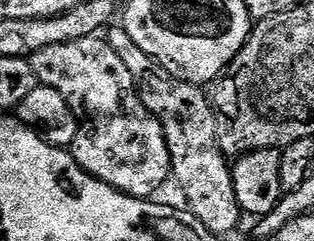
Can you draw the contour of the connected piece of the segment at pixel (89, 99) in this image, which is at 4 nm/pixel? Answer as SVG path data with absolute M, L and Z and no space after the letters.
M94 37L67 41L67 45L51 45L48 49L39 49L39 53L31 57L31 62L38 84L56 89L63 101L71 105L71 113L75 113L77 142L71 154L85 172L136 199L156 196L153 194L165 182L170 182L169 150L163 137L161 122L143 105L135 77L129 72L127 65L123 65L115 49L111 49L108 38Z

